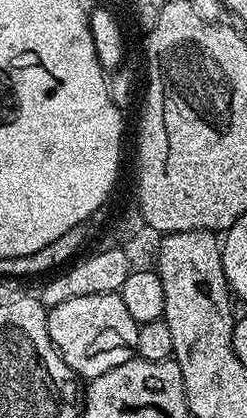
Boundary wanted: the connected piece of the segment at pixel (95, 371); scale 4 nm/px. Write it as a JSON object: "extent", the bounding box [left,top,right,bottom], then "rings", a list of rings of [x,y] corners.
{"extent":[48,293,138,380],"rings":[[[94,293],[90,297],[70,297],[48,313],[48,332],[68,368],[85,380],[110,373],[136,355],[138,325],[118,293]]]}

